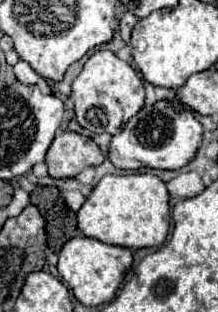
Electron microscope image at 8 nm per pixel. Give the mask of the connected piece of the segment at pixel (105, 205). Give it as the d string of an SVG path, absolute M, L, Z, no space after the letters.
M135 172L125 176L103 176L77 212L79 230L105 244L125 248L161 246L169 232L169 192L167 184L155 174Z

